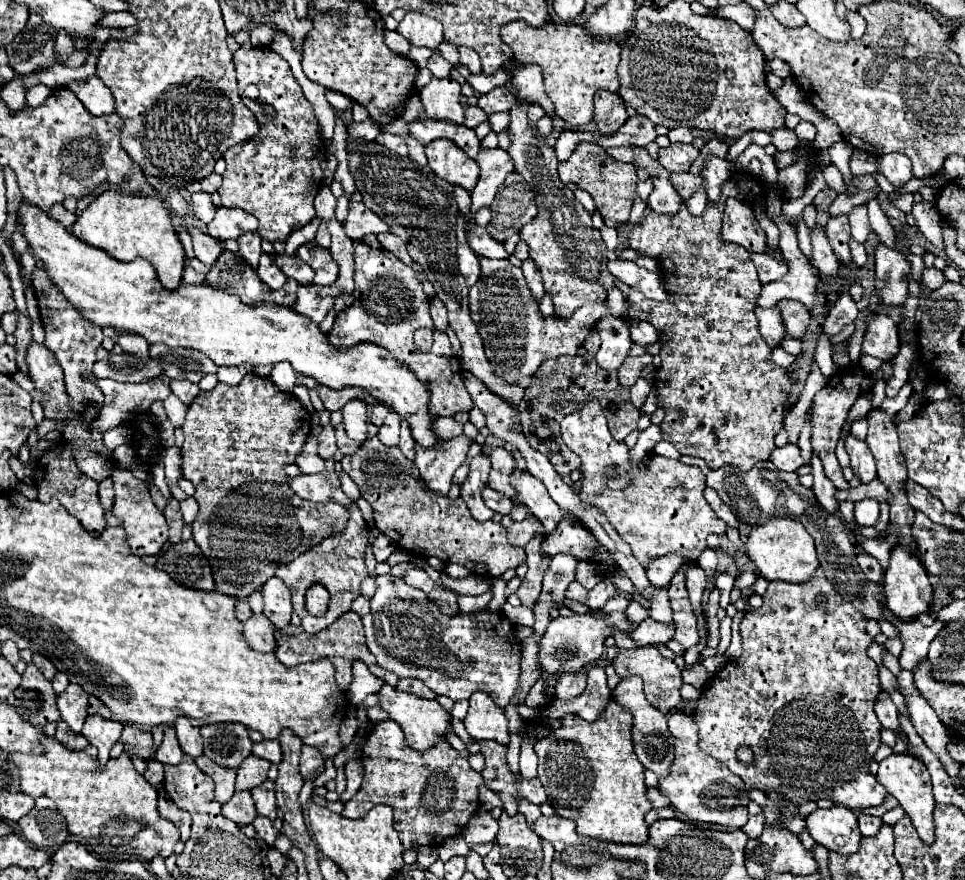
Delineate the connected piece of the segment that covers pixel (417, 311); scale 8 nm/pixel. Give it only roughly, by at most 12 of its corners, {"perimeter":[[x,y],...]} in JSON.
{"perimeter":[[354,241],[354,305],[328,341],[378,343],[430,391],[430,411],[474,407],[416,271]]}

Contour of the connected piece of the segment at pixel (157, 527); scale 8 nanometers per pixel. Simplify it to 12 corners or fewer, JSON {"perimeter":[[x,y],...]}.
{"perimeter":[[114,467],[112,513],[132,553],[156,555],[168,541],[148,485]]}

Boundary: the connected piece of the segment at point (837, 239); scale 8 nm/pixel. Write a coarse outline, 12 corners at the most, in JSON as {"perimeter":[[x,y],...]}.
{"perimeter":[[848,215],[830,217],[828,241],[842,263],[850,263]]}

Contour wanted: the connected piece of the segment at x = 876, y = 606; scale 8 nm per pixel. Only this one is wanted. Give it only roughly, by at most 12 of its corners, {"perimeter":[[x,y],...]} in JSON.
{"perimeter":[[696,465],[740,521],[740,537],[794,517],[814,537],[826,579],[868,619],[882,617],[844,521],[796,473]]}

